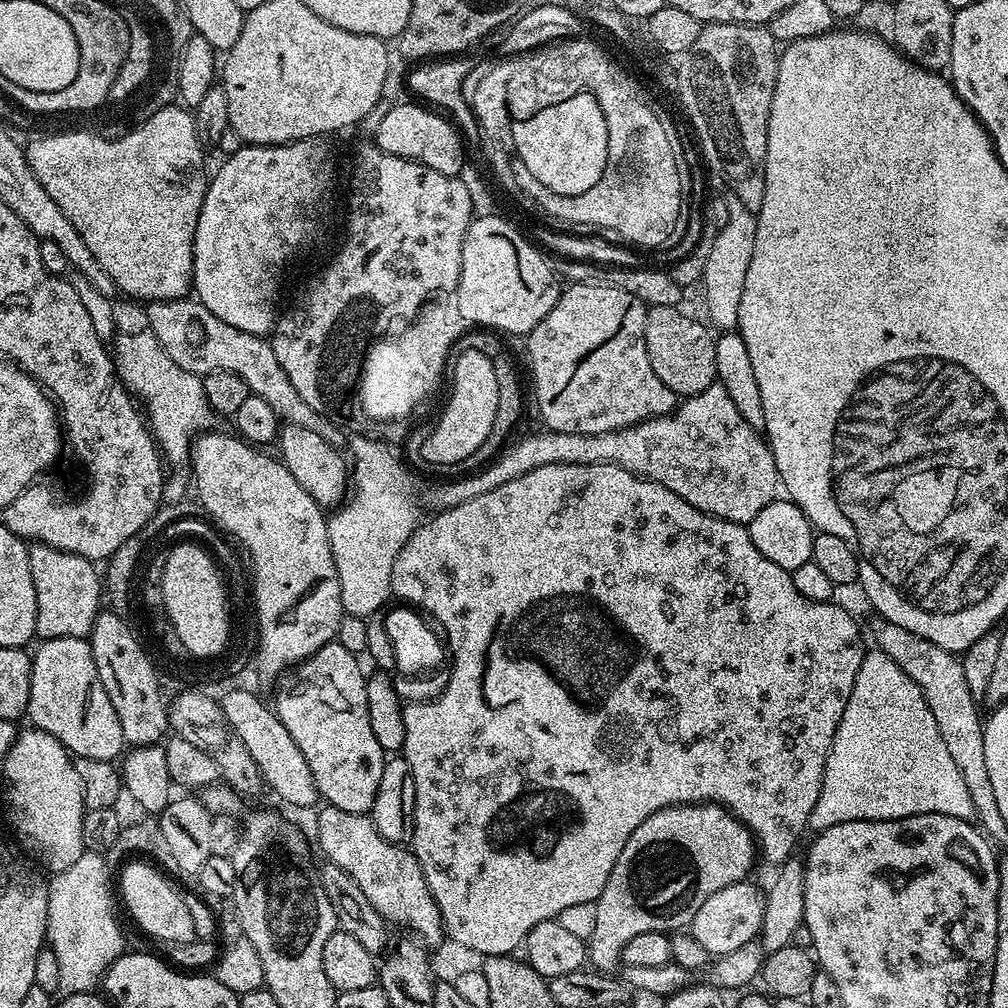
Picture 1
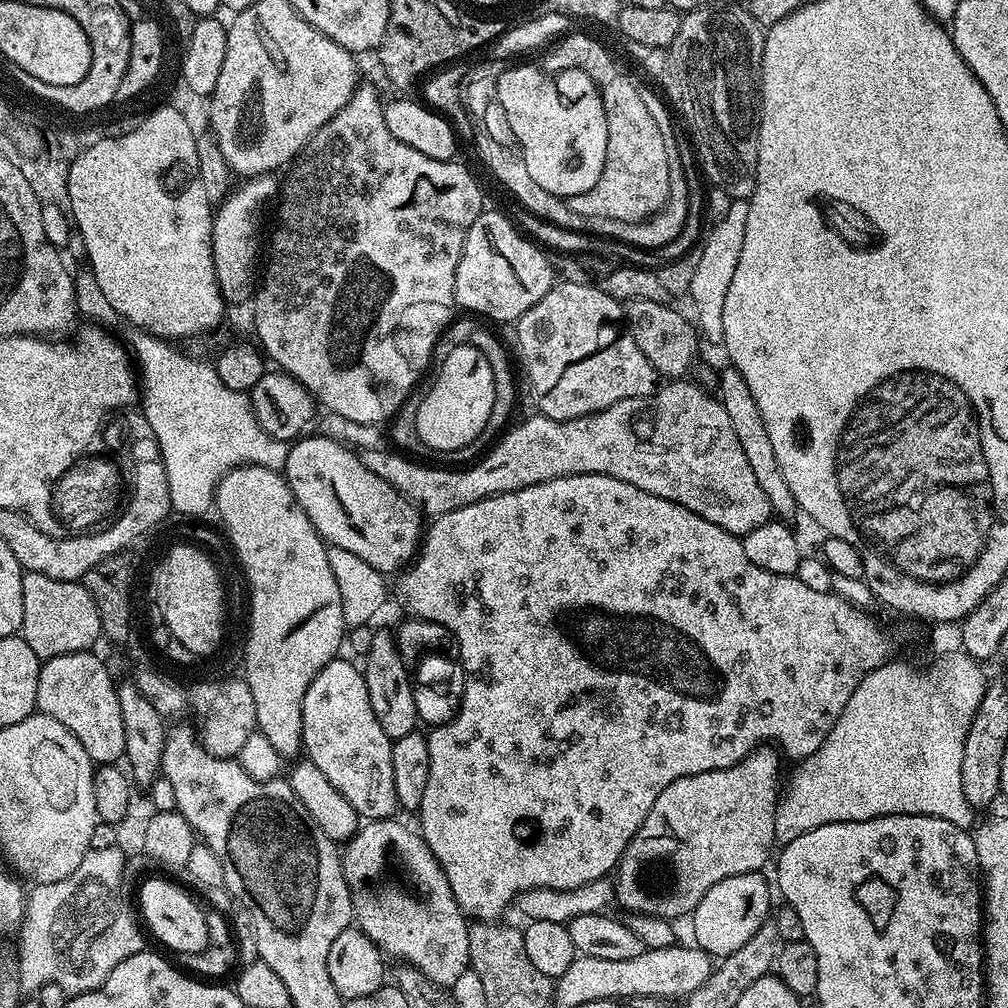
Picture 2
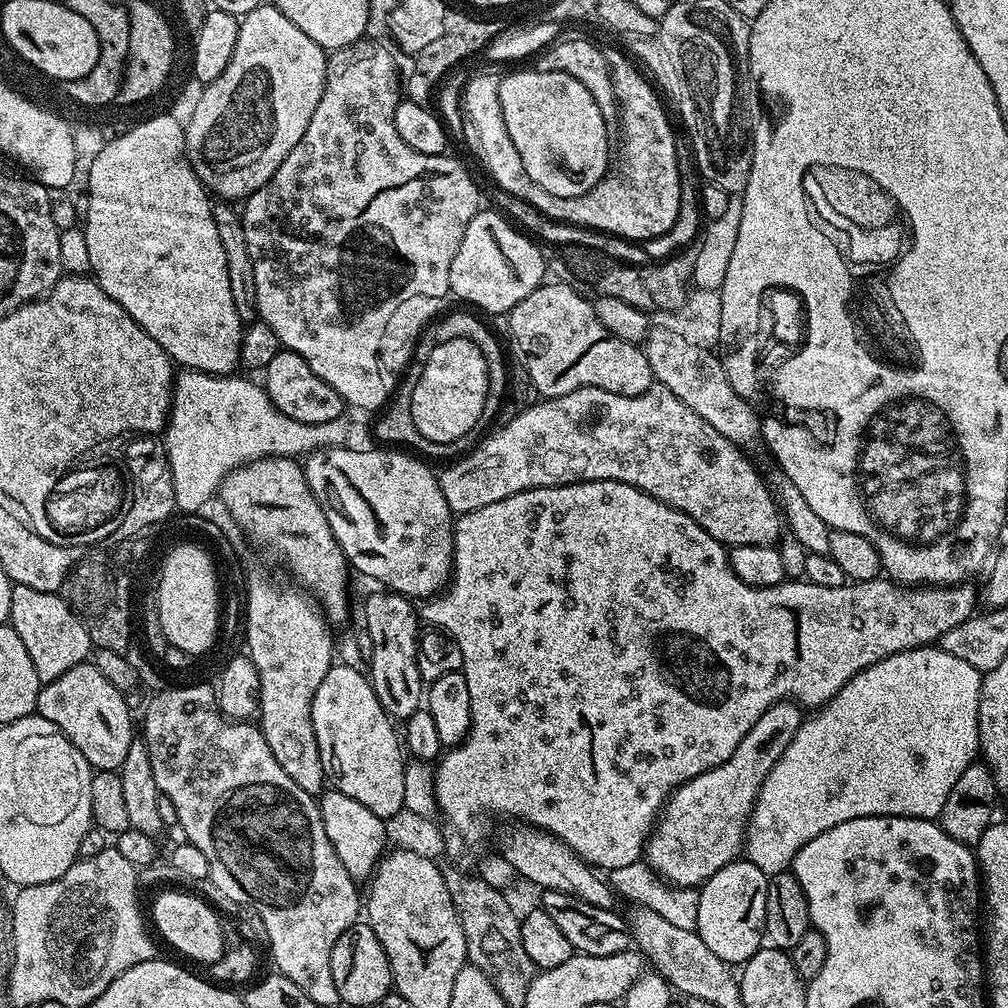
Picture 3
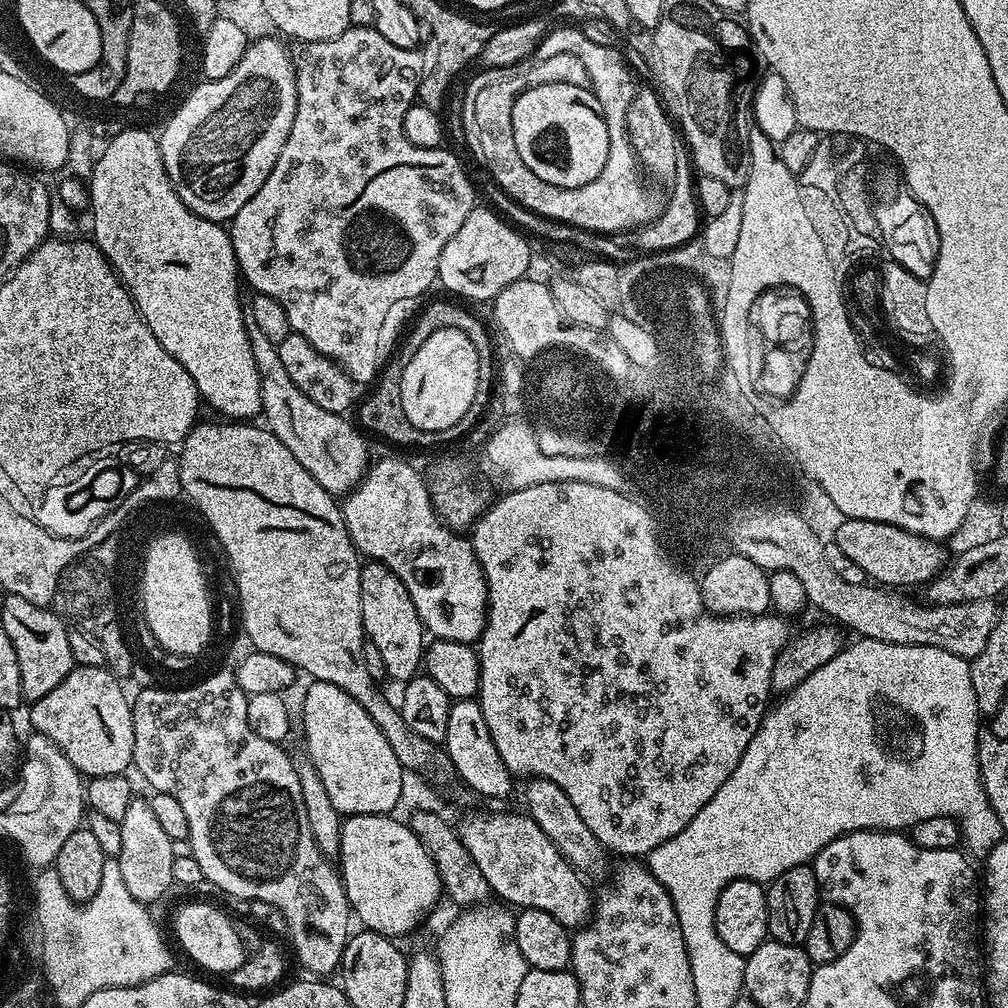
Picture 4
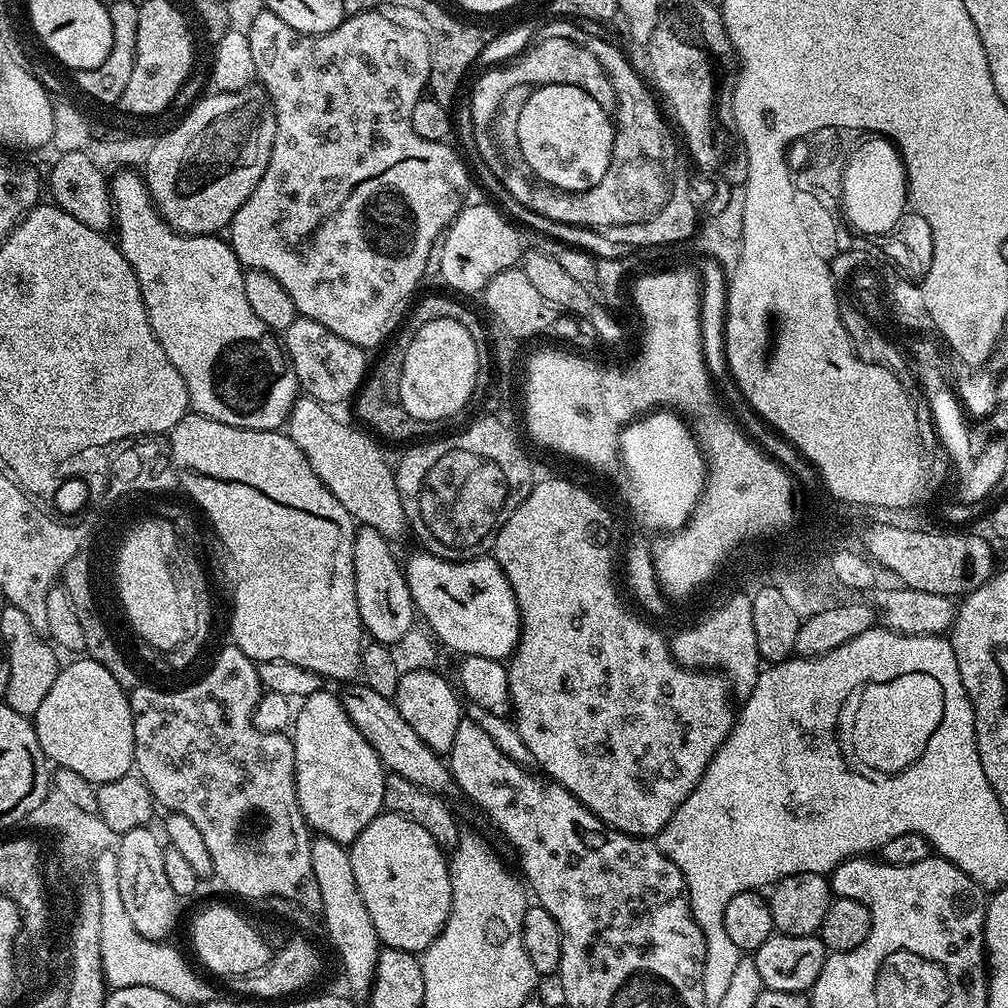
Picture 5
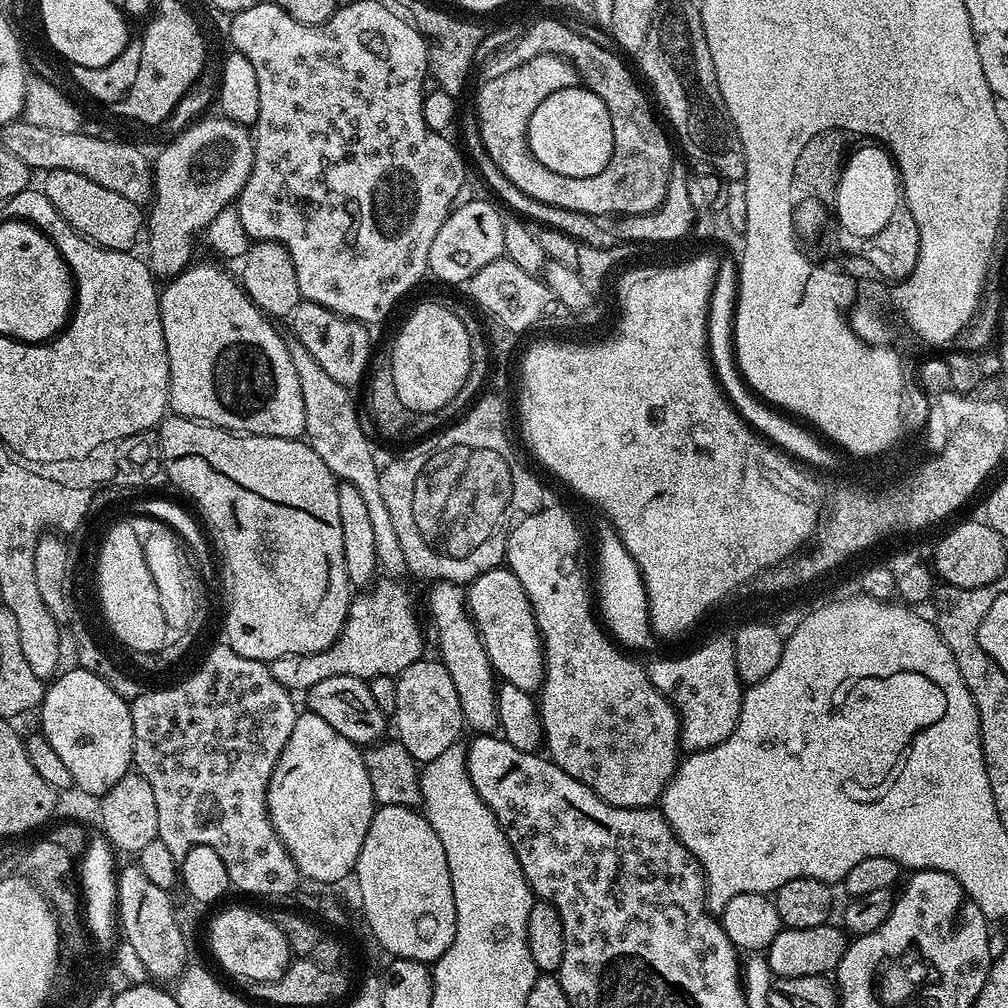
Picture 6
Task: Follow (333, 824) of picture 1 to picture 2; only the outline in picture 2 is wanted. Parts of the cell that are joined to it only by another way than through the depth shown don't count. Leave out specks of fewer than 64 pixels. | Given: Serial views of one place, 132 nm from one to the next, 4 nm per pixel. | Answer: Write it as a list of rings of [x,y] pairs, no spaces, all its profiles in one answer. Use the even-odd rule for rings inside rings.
[[[396,818],[367,821],[363,823],[357,829],[355,835],[345,843],[341,853],[341,860],[343,862],[343,874],[347,880],[348,889],[351,891],[352,911],[355,923],[360,931],[366,933],[385,955],[389,957],[394,956],[396,960],[412,964],[420,973],[426,974],[432,982],[443,988],[452,987],[454,982],[456,982],[464,972],[469,971],[469,925],[467,917],[458,906],[457,900],[453,896],[453,891],[450,890],[449,879],[446,878],[445,872],[438,864],[437,859],[434,858],[433,852],[426,846],[423,836],[415,829],[410,830],[402,823],[396,821]]]

